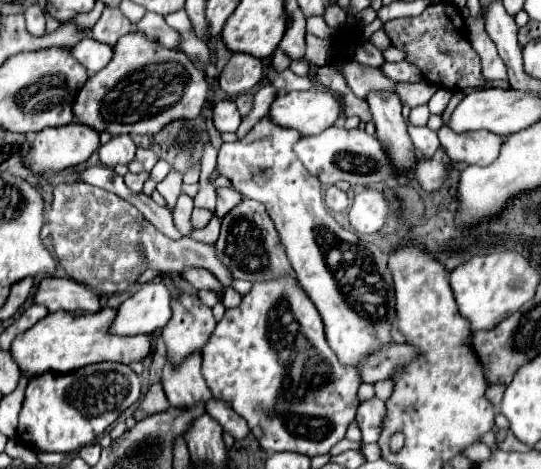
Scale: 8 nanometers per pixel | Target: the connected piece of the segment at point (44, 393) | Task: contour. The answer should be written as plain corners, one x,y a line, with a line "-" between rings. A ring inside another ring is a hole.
92,363
64,375
60,375
58,371
46,371
44,375
34,375
28,381
26,399
16,429
16,439
22,445
42,453
70,453
102,437
104,431
108,431
108,427
138,399
140,399
140,379
128,365
122,363

